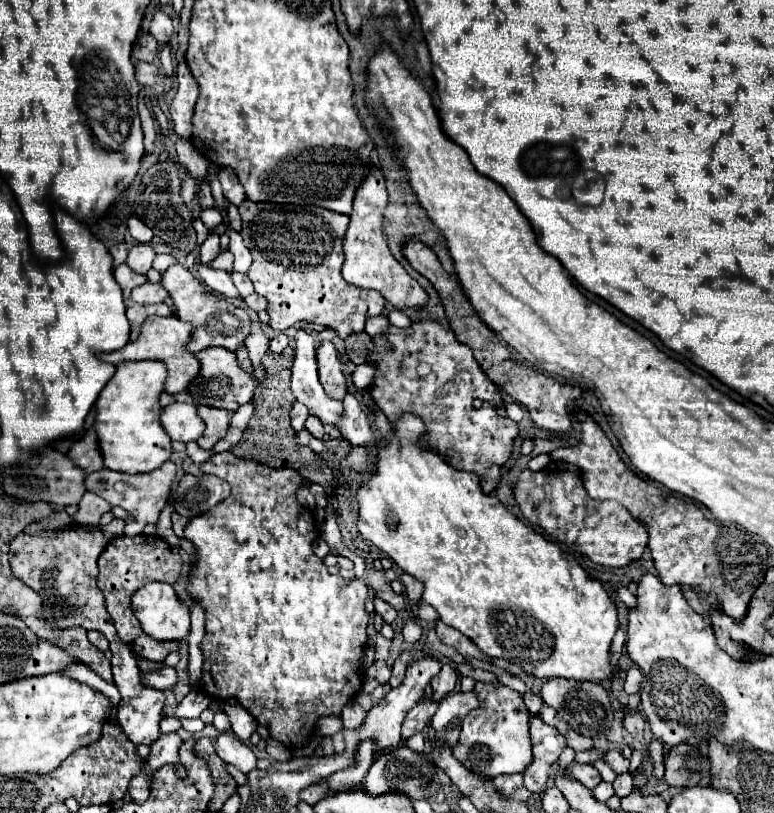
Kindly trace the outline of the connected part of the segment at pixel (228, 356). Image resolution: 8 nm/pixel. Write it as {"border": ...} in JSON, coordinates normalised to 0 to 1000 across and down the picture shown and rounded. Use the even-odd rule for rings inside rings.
{"border":[[[265,428],[265,431],[255,433],[255,440],[260,445],[260,465],[255,465],[255,470],[249,470],[249,477],[244,480],[244,485],[252,487],[257,497],[306,507],[309,499],[322,497],[327,492],[329,477],[332,477],[332,465],[309,450],[304,433],[291,431],[291,428]]]}

